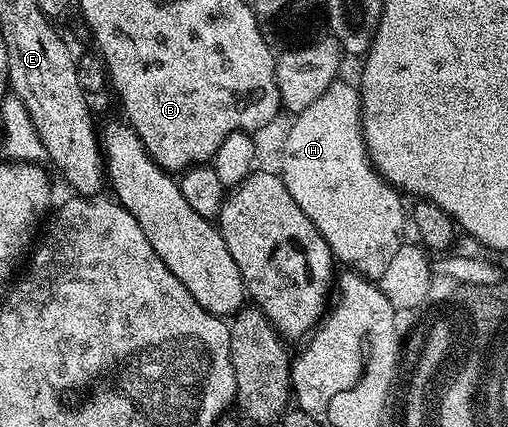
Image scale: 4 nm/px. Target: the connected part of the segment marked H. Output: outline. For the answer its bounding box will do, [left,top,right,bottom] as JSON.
[279,80,408,281]

